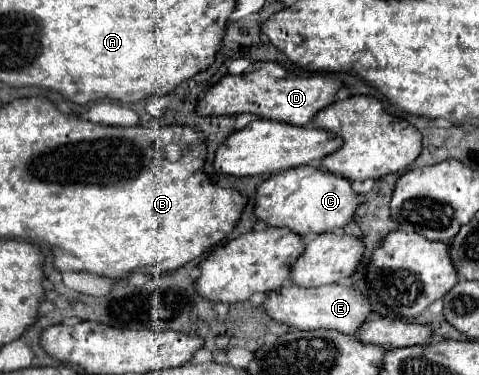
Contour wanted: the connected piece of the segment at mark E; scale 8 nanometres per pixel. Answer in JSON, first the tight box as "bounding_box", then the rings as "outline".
{"bounding_box":[262,279,370,333],"outline":[[[287,279],[280,289],[270,291],[262,303],[266,315],[290,329],[338,329],[342,333],[356,333],[370,313],[370,303],[362,293],[348,285],[322,285],[322,287],[298,287]]]}

